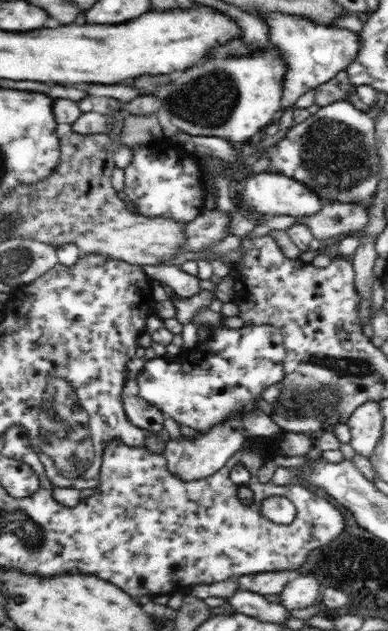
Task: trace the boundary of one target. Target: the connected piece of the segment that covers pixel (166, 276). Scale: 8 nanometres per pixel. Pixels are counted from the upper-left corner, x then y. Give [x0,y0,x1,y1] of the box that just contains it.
[142,265,202,298]

